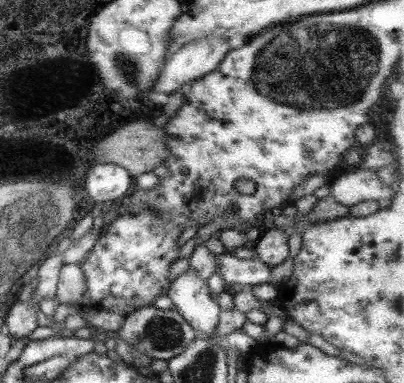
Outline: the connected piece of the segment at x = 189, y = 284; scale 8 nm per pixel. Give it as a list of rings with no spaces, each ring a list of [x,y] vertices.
[[[191,268],[181,273],[167,291],[179,315],[195,330],[214,334],[219,307],[210,297],[205,279],[199,279]]]

